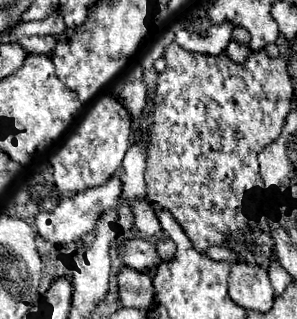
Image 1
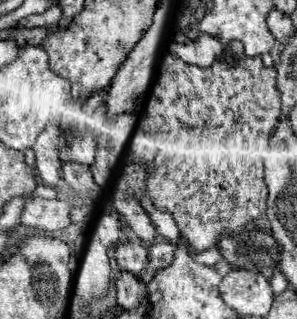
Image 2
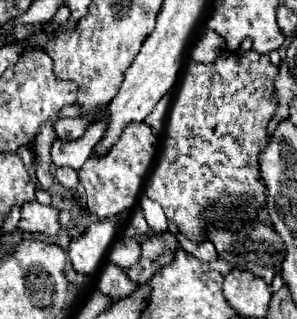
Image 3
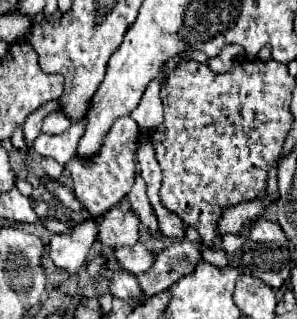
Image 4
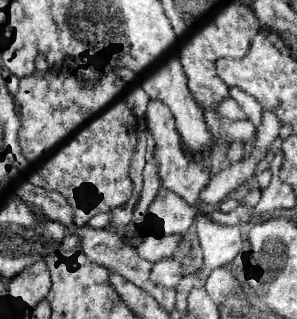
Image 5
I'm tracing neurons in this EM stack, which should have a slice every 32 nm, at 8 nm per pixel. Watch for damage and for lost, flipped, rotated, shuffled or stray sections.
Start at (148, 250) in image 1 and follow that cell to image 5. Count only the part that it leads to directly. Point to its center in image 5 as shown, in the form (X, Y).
(156, 248)

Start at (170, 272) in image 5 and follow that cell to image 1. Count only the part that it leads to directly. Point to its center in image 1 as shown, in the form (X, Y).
(134, 290)

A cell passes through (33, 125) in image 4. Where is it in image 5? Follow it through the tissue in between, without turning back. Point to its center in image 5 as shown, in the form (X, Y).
(252, 108)

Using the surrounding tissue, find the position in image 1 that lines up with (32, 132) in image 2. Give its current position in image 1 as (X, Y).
(30, 142)

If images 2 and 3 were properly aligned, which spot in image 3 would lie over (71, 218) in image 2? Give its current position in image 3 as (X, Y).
(63, 221)

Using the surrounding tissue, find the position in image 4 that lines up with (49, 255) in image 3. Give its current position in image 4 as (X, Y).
(29, 245)

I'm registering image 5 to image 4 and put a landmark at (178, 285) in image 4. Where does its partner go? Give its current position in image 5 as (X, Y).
(106, 270)

